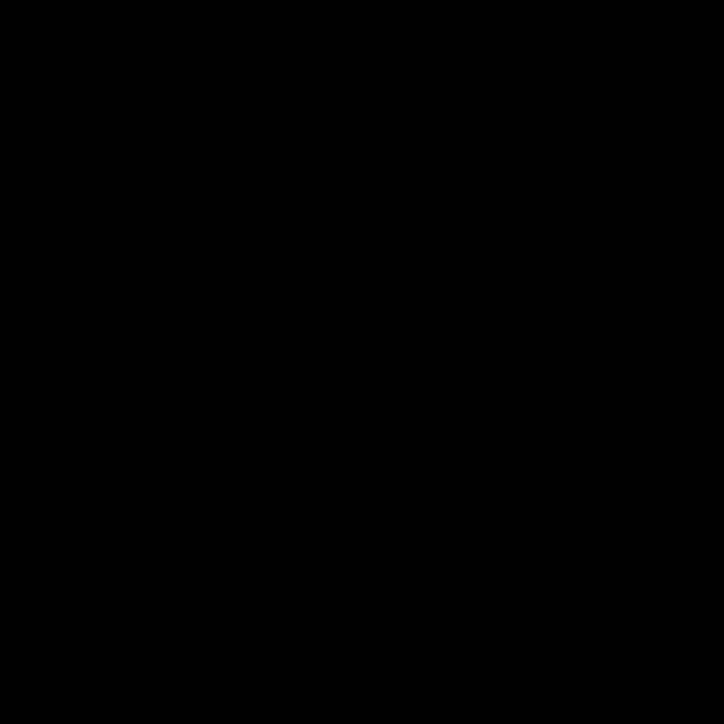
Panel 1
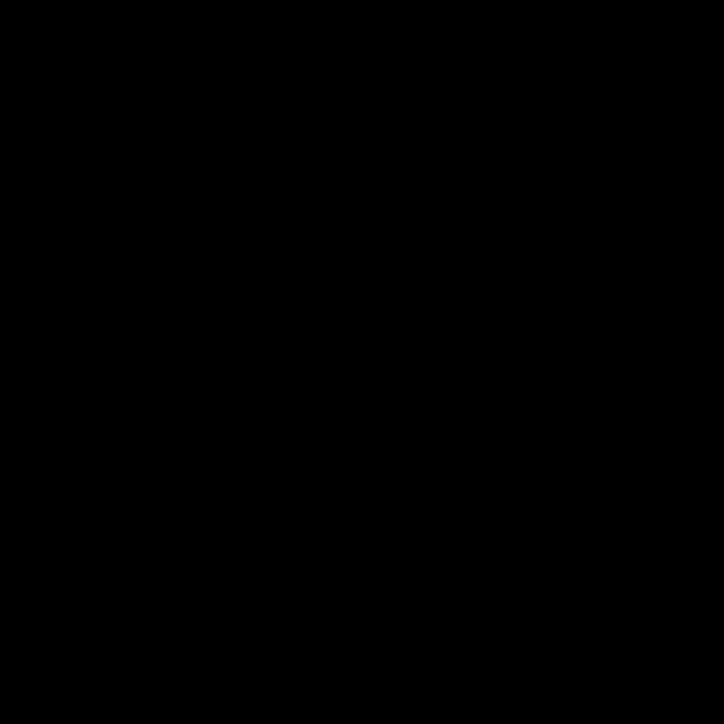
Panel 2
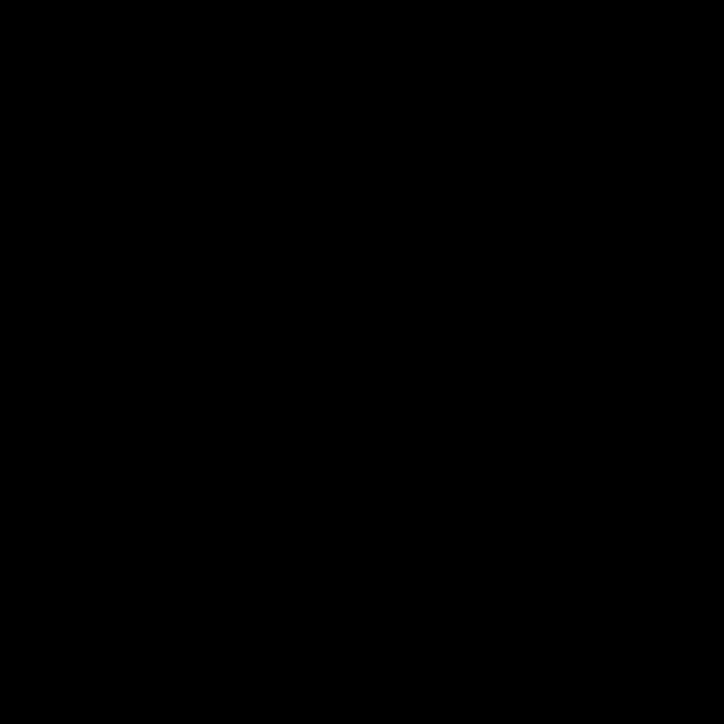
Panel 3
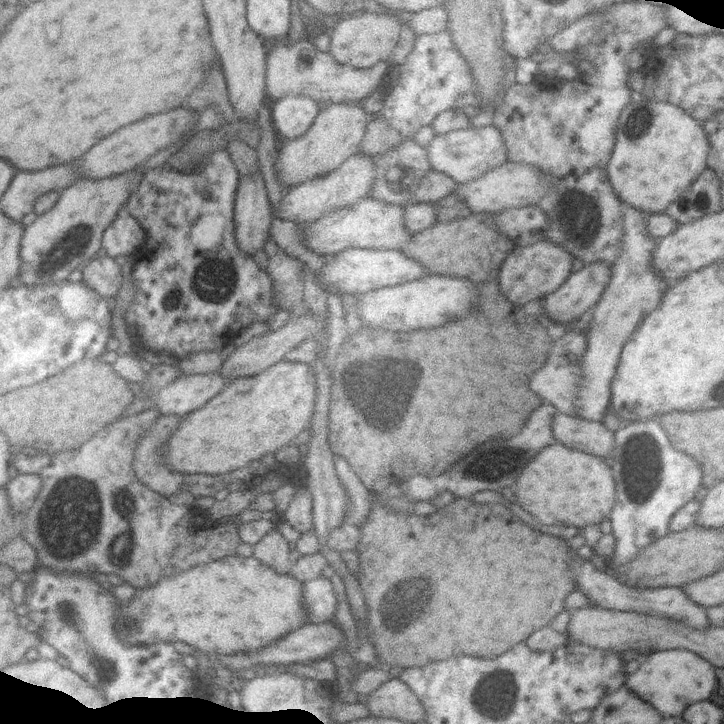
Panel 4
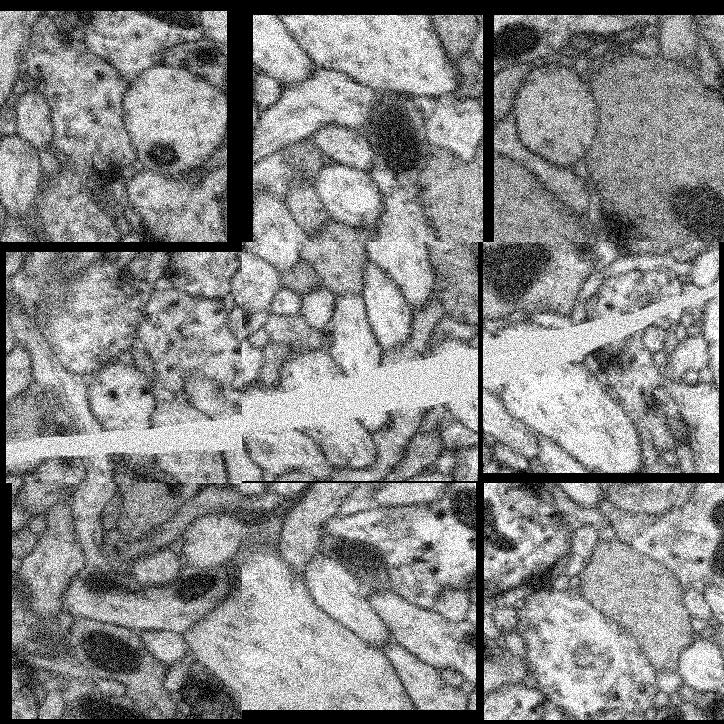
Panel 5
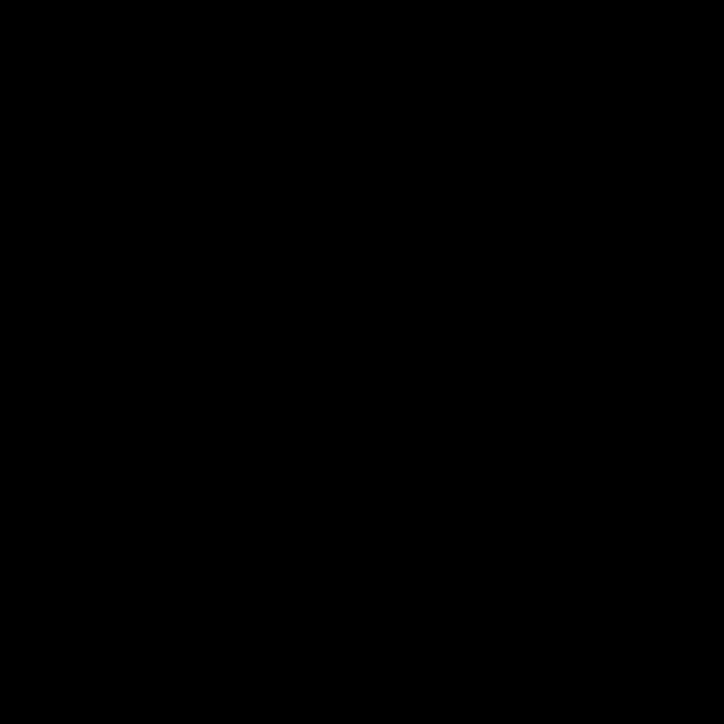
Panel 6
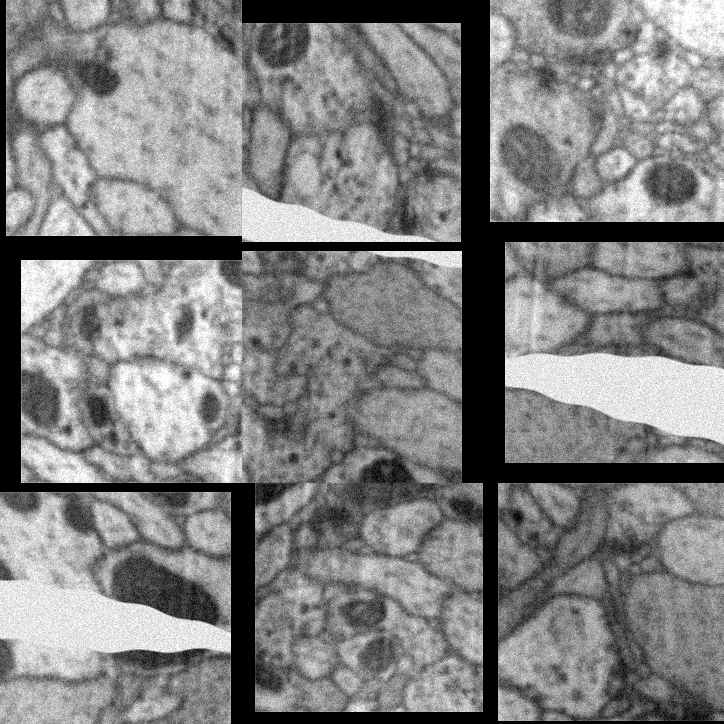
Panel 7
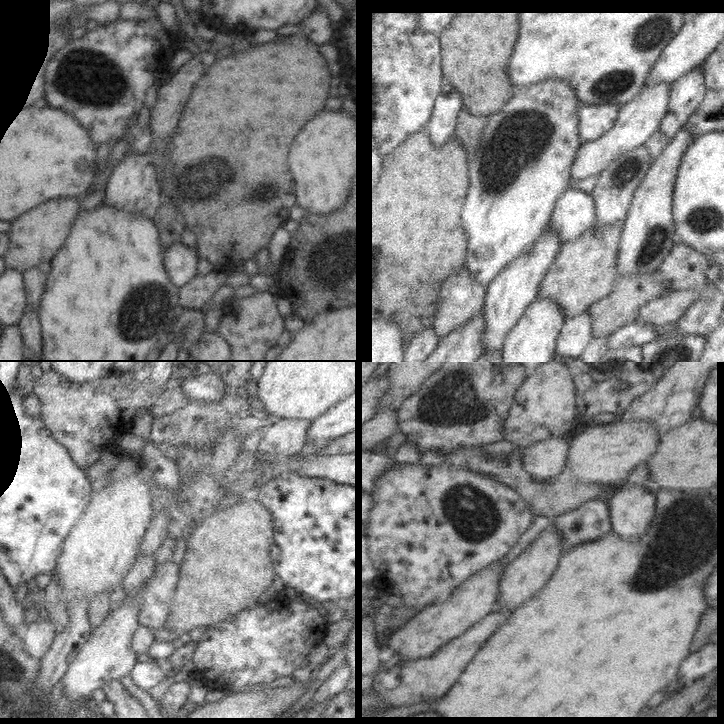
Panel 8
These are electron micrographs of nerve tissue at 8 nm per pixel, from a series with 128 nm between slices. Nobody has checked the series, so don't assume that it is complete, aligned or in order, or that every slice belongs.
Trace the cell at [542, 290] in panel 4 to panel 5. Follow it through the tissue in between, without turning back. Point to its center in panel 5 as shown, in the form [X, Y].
[352, 195]

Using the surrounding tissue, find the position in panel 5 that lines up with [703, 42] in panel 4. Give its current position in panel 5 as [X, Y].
[59, 114]

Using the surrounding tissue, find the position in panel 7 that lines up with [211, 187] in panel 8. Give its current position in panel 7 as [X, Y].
[527, 144]

